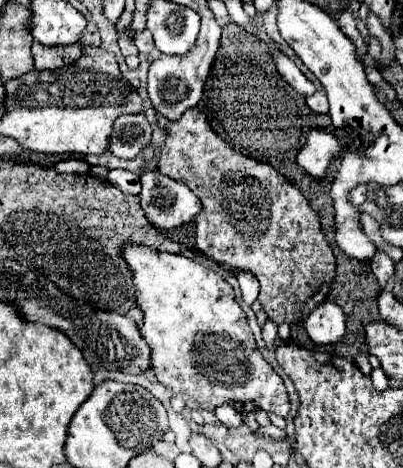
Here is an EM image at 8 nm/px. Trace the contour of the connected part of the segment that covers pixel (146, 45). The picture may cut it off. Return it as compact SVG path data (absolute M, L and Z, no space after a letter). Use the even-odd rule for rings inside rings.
M143 29L143 31L139 31L139 33L135 35L133 43L135 43L135 47L139 49L139 53L149 53L149 51L155 47L155 45L153 45L153 37L151 37L149 29Z

